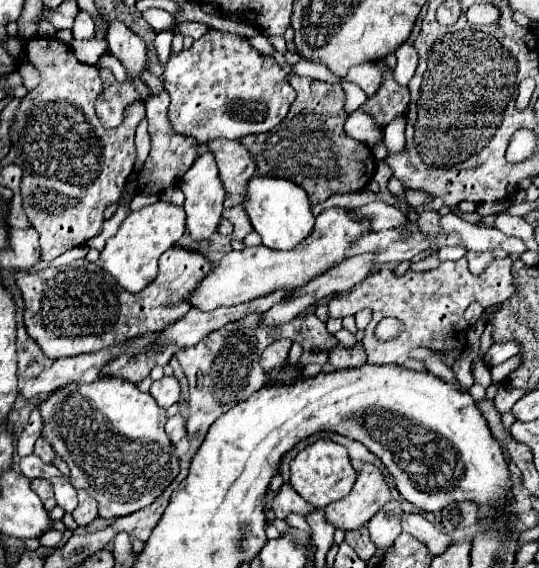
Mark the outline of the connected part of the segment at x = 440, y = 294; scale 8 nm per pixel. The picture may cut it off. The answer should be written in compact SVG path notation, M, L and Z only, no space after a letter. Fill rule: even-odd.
M509 256L495 258L479 276L473 276L469 272L465 258L455 262L441 262L435 270L427 272L407 270L403 276L395 276L391 268L377 268L359 286L327 302L329 318L357 314L363 308L373 310L373 320L365 328L365 338L361 340L367 352L367 364L403 365L410 351L418 347L431 348L435 352L447 352L451 348L463 350L467 344L467 324L463 318L467 306L477 300L483 304L483 308L487 308L495 302L505 302L507 298L511 298L511 294L515 294L511 264L513 262ZM387 316L399 318L405 324L405 330L391 342L379 342L373 332L379 320Z

